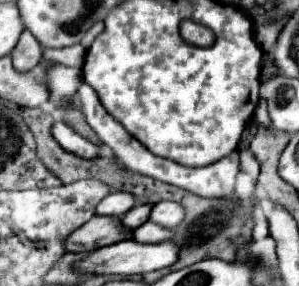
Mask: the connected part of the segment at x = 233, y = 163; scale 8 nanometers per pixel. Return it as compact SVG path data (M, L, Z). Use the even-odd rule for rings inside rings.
M83 82L79 86L79 96L81 96L81 102L83 102L83 114L85 114L87 124L95 130L95 134L99 136L99 140L103 144L107 144L107 148L113 152L113 156L117 156L121 160L121 164L127 166L129 170L139 172L139 174L145 174L145 176L151 176L151 178L161 180L161 182L167 182L167 184L173 184L177 188L189 190L189 192L199 194L199 196L207 196L207 198L211 198L211 196L213 198L237 198L235 196L235 176L239 172L239 150L233 150L231 154L227 154L219 162L213 162L213 164L203 166L203 168L191 168L191 166L177 164L177 162L173 162L169 158L155 156L139 140L135 140L121 126L121 122L117 122L111 114L107 114L107 110L101 106L101 100L99 100L97 92L89 84Z

